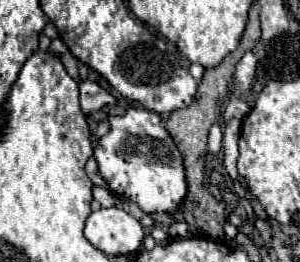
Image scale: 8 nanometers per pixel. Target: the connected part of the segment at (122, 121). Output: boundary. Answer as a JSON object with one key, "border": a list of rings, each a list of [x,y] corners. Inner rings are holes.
{"border":[[[129,108],[125,116],[107,118],[111,130],[95,144],[99,174],[115,196],[127,196],[147,214],[173,212],[187,194],[181,152],[165,130],[159,114],[145,108]]]}

